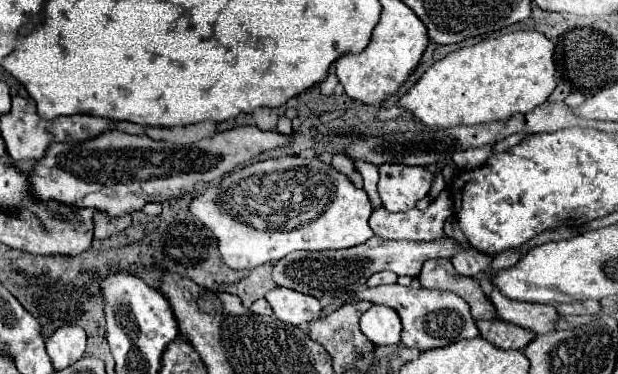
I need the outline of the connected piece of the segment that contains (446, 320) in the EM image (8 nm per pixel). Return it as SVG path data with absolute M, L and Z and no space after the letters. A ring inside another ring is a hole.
M386 284L386 286L364 288L364 290L348 296L348 302L354 302L354 300L368 300L372 304L384 304L384 306L394 308L402 320L402 344L408 348L430 350L430 348L454 344L464 338L480 336L476 322L470 316L470 306L466 304L466 300L462 300L460 296L456 296L452 292L410 288L410 286L400 286L400 284L388 286Z

